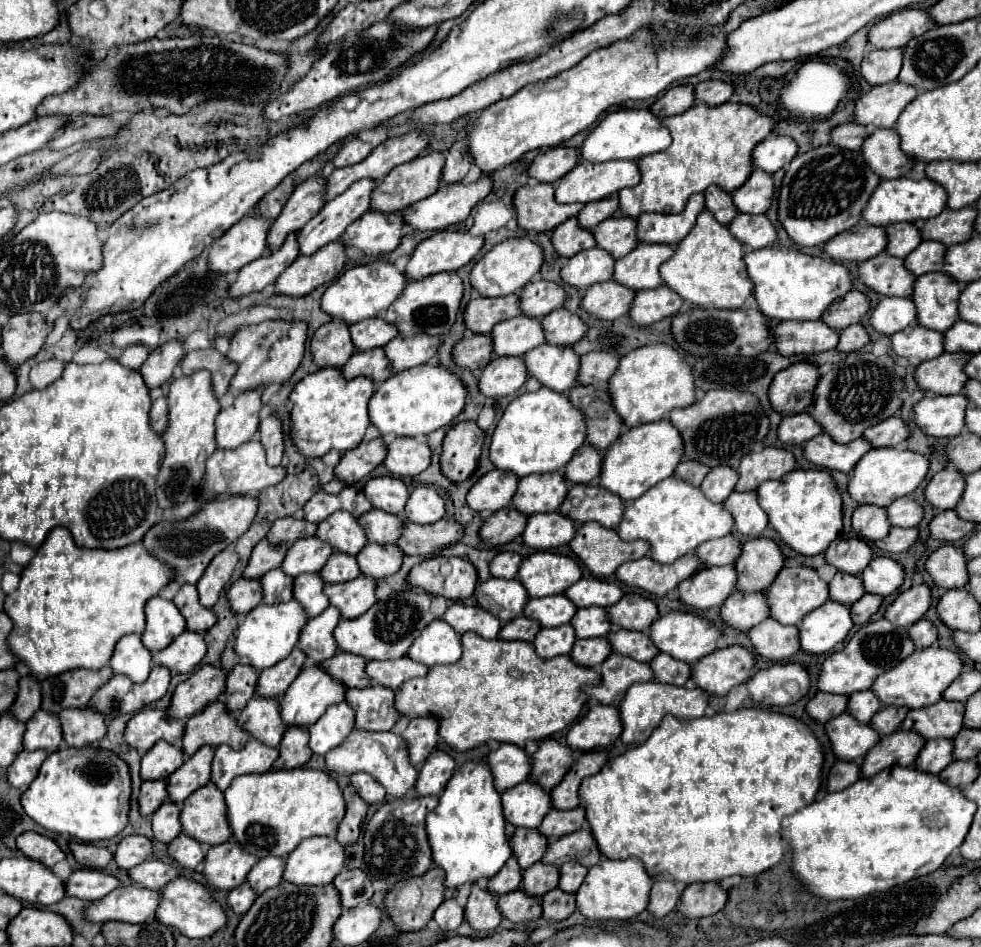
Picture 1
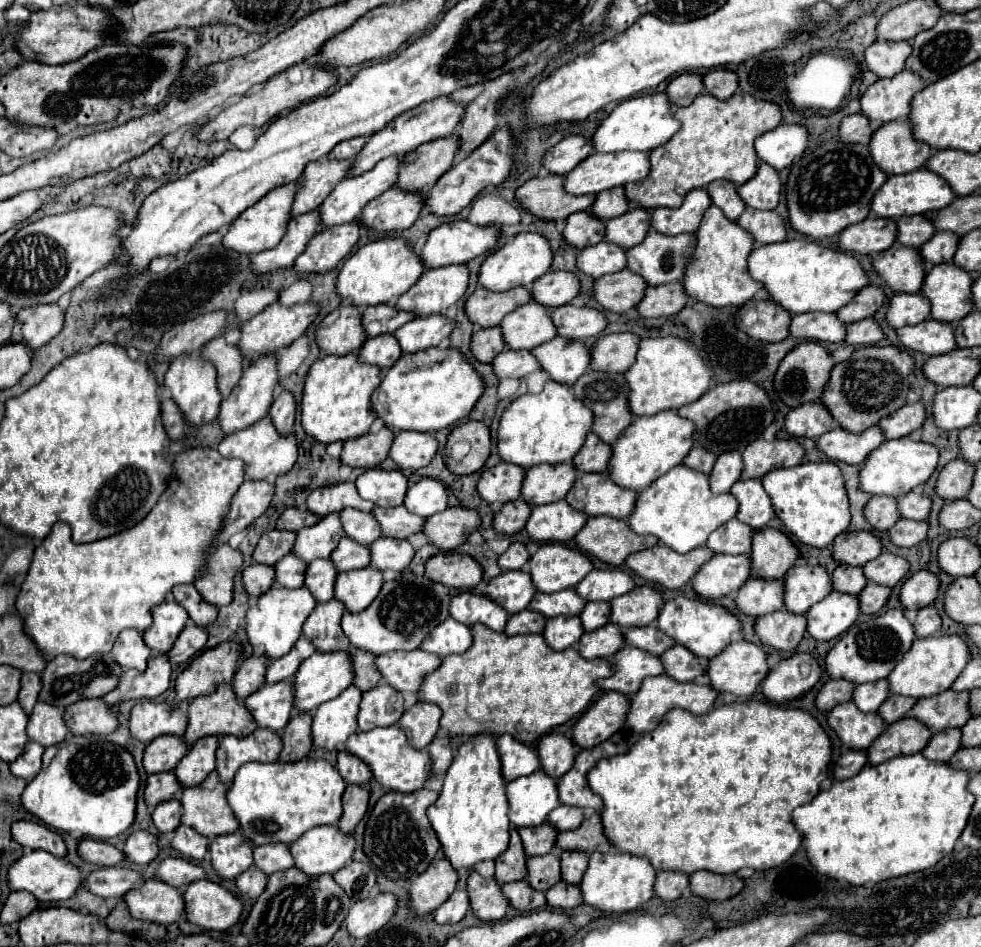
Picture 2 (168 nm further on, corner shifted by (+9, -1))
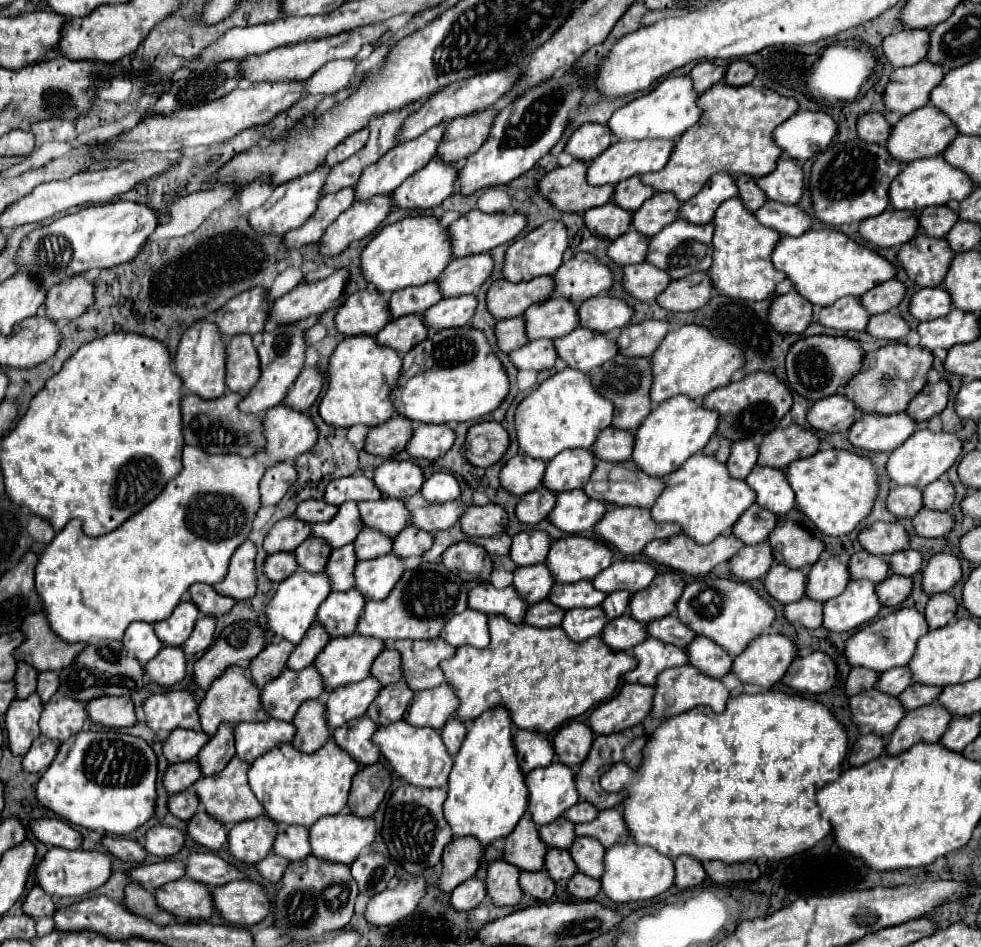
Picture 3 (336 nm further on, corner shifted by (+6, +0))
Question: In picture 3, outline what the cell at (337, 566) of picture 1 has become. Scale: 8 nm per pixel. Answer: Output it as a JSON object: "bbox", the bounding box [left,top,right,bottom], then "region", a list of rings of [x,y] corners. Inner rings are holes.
{"bbox":[352,529,392,559],"region":[[[362,529],[352,545],[358,559],[376,559],[390,553],[392,539],[388,539],[386,535],[380,535],[374,529]]]}

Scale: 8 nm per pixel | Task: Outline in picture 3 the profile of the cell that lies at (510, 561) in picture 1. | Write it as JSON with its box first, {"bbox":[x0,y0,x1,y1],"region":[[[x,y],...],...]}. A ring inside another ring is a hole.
{"bbox":[510,531,550,565],"region":[[[530,531],[530,533],[518,533],[512,537],[510,547],[510,559],[518,565],[538,565],[544,563],[550,549],[550,537],[542,531]]]}

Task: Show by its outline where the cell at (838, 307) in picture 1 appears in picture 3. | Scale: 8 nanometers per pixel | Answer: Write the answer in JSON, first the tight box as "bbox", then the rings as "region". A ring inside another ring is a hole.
{"bbox":[860,279,904,315],"region":[[[892,279],[892,281],[876,285],[872,291],[862,295],[860,303],[870,315],[876,315],[876,313],[886,313],[886,311],[896,309],[902,297],[904,297],[904,285]]]}

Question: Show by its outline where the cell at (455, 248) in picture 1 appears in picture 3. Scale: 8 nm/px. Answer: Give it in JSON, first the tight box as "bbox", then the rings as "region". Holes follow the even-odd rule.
{"bbox":[448,211,526,257],"region":[[[470,211],[448,225],[448,239],[452,245],[452,257],[468,257],[486,253],[502,243],[510,243],[524,229],[526,217],[514,215],[488,215],[482,211]]]}

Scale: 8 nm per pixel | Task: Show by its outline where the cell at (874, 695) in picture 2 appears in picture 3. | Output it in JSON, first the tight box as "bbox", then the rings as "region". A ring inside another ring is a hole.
{"bbox":[876,667,912,697],"region":[[[894,667],[892,671],[884,671],[884,675],[878,677],[876,689],[884,691],[890,697],[898,697],[908,685],[912,685],[908,667]]]}

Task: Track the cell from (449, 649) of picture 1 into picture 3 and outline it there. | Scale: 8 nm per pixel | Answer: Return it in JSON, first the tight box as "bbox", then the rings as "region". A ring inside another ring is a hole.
{"bbox":[440,609,490,649],"region":[[[466,609],[458,615],[454,615],[442,629],[440,637],[450,643],[452,647],[472,645],[478,649],[486,649],[490,643],[488,635],[488,615],[480,611]]]}

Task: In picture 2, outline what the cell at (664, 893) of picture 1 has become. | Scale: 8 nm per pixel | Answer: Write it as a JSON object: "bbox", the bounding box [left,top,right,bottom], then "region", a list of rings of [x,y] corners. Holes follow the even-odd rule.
{"bbox":[655,872,689,900],"region":[[[659,872],[655,882],[655,892],[663,900],[675,900],[689,886],[689,876],[683,872]]]}

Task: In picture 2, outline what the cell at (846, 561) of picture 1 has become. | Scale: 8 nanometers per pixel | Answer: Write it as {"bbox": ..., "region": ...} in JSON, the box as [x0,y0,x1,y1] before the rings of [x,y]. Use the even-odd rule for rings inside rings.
{"bbox":[833,530,883,566],"region":[[[859,530],[859,532],[843,532],[835,538],[833,556],[841,564],[849,566],[865,566],[869,560],[877,558],[883,550],[881,538],[875,532]]]}

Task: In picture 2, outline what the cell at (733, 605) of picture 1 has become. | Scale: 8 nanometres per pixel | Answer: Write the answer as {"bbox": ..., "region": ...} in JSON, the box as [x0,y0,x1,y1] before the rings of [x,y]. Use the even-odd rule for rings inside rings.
{"bbox":[737,578,783,616],"region":[[[749,578],[737,596],[737,610],[749,616],[763,616],[781,610],[783,604],[783,580]]]}

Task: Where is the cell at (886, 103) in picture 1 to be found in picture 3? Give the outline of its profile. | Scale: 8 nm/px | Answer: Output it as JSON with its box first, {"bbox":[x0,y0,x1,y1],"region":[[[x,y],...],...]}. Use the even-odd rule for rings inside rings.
{"bbox":[884,61,942,115],"region":[[[920,61],[912,67],[896,69],[884,89],[884,107],[900,115],[912,113],[928,105],[930,91],[942,81],[942,67],[932,67],[928,61]]]}

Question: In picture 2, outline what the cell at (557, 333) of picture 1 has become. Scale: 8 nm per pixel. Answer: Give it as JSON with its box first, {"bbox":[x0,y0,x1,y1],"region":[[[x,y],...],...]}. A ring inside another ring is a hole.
{"bbox":[551,306,607,340],"region":[[[559,306],[551,312],[551,318],[557,326],[559,336],[567,336],[571,340],[583,340],[589,336],[597,336],[607,326],[607,316],[595,308],[587,306]]]}

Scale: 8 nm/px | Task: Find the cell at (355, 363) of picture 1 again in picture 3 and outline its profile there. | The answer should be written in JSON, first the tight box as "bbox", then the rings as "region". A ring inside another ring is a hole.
{"bbox":[378,315,428,357],"region":[[[406,315],[400,319],[390,321],[378,335],[378,345],[394,349],[400,357],[404,357],[414,345],[424,341],[428,331],[420,325],[420,315]]]}

